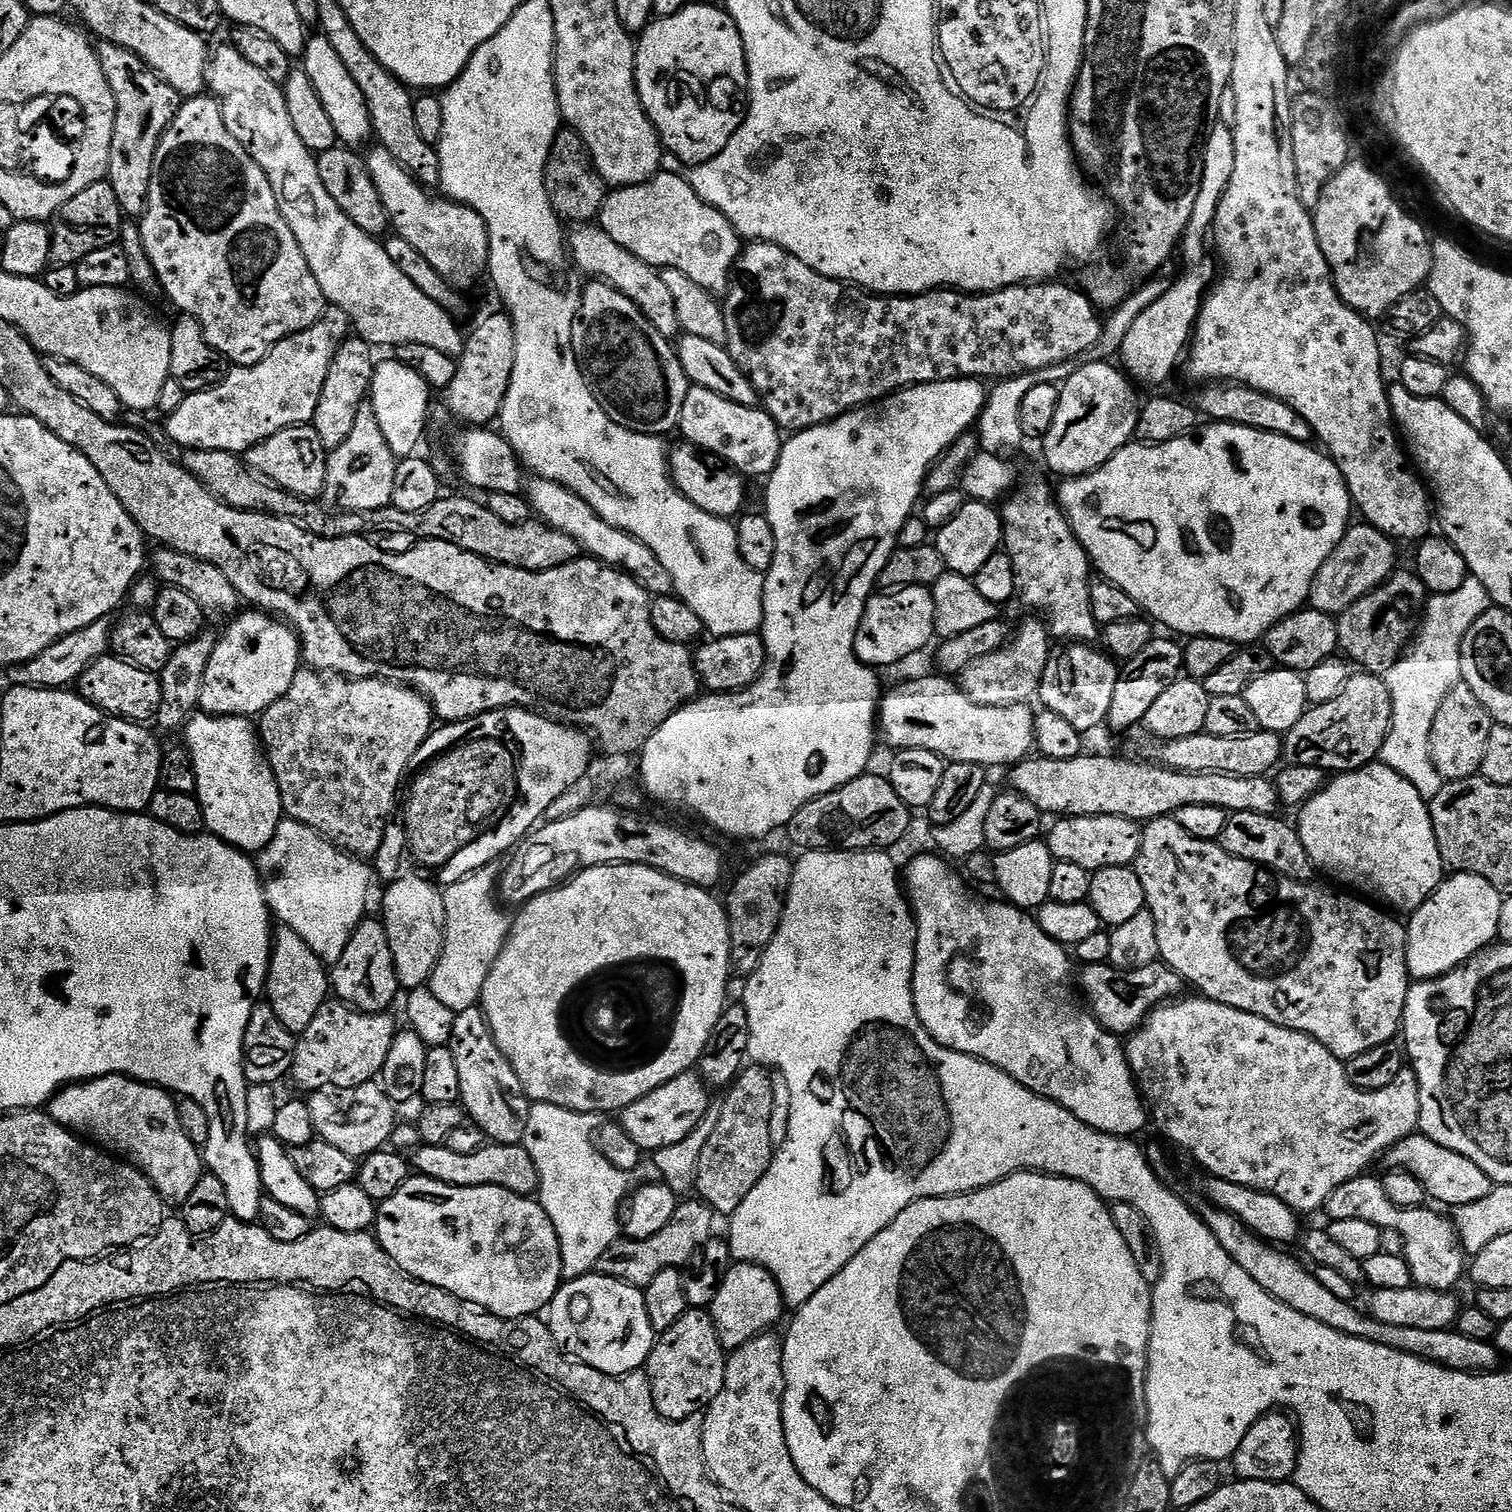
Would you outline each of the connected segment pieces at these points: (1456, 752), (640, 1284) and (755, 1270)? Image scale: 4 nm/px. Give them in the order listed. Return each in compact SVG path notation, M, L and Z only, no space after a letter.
M1466 683L1454 685L1442 698L1442 706L1434 714L1434 730L1430 730L1430 758L1444 781L1465 780L1479 773L1493 727L1492 715L1478 702L1478 694Z
M681 1199L674 1210L674 1218L670 1218L670 1222L666 1222L666 1226L662 1226L662 1230L658 1230L654 1238L616 1240L610 1246L610 1250L606 1250L602 1258L598 1258L595 1271L601 1276L613 1276L615 1280L624 1280L642 1290L650 1282L654 1282L654 1278L662 1274L662 1270L683 1269L699 1257L701 1248L706 1246L708 1240L713 1239L712 1219L712 1208L703 1200Z
M736 1262L726 1278L722 1278L722 1287L719 1288L710 1311L718 1342L725 1353L731 1354L746 1346L746 1342L771 1333L775 1329L772 1327L786 1313L786 1305L778 1282L768 1271L757 1264Z

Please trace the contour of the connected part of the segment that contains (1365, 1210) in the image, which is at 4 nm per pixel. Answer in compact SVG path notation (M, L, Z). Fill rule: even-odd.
M1365 1174L1354 1178L1350 1182L1346 1182L1342 1186L1338 1186L1338 1190L1334 1190L1331 1203L1336 1204L1335 1215L1341 1220L1346 1218L1362 1218L1362 1222L1370 1222L1374 1226L1378 1226L1381 1230L1388 1228L1392 1232L1397 1232L1404 1239L1404 1249L1402 1255L1410 1266L1410 1274L1412 1275L1412 1283L1418 1288L1429 1288L1430 1290L1438 1290L1439 1292L1452 1292L1455 1284L1466 1276L1466 1253L1464 1246L1460 1242L1460 1235L1456 1232L1455 1223L1451 1219L1448 1220L1444 1216L1439 1216L1436 1212L1431 1212L1428 1206L1423 1208L1399 1208L1394 1206L1394 1202L1390 1202L1390 1198L1386 1198L1386 1190L1384 1189L1383 1179L1372 1177L1372 1174Z

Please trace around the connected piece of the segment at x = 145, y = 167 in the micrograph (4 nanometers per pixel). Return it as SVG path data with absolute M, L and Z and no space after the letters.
M105 40L99 41L95 50L98 62L102 62L102 74L106 74L110 90L114 90L116 103L114 138L110 141L110 166L106 179L114 186L118 206L125 217L139 218L148 205L150 170L154 170L158 142L170 122L174 122L182 97L146 61L138 58L138 54Z

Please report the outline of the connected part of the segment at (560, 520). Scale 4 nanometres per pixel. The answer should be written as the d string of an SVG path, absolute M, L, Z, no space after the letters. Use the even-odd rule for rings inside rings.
M532 478L526 484L526 499L531 505L531 511L543 523L574 538L574 542L578 542L581 549L591 559L601 560L611 568L627 572L653 597L666 596L672 592L670 574L666 574L666 566L662 566L662 562L658 562L658 558L654 558L654 550L650 550L650 546L638 542L638 538L607 524L593 508L586 502L582 502L582 498L578 498L569 488L563 488L560 484L549 480Z

